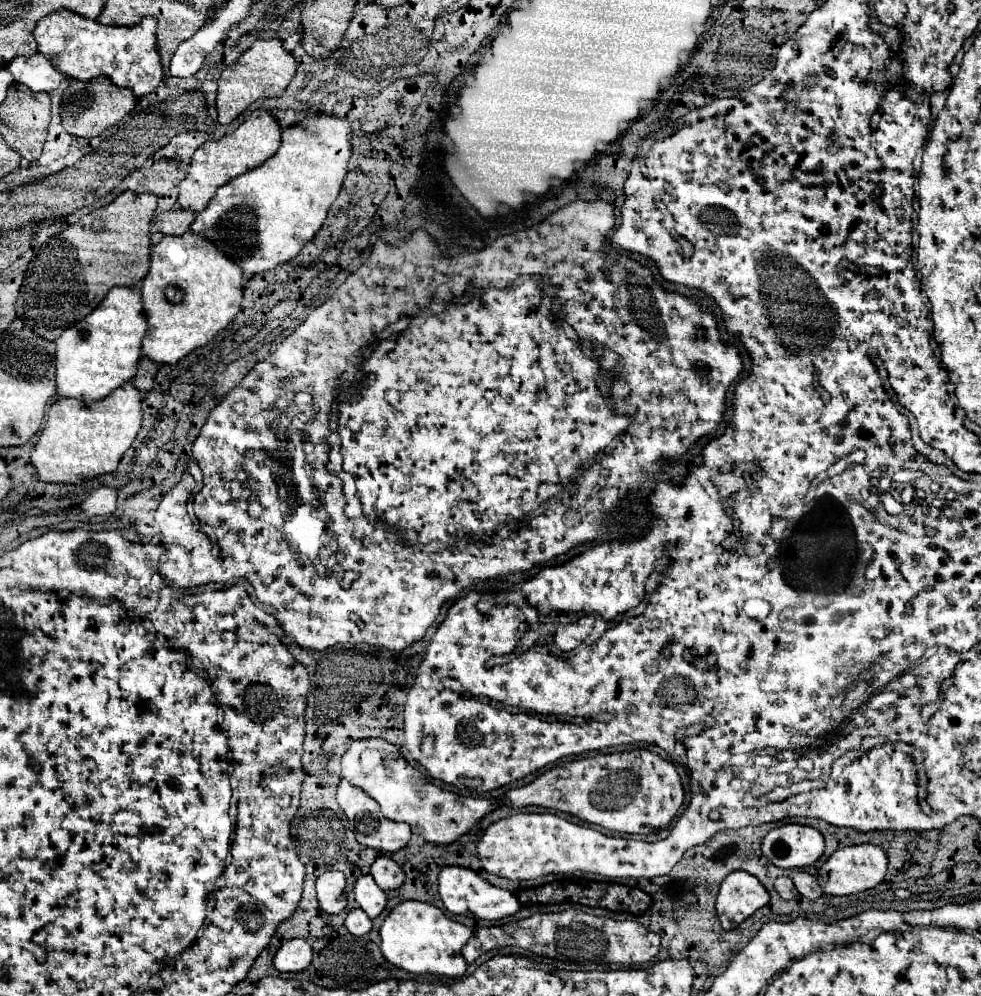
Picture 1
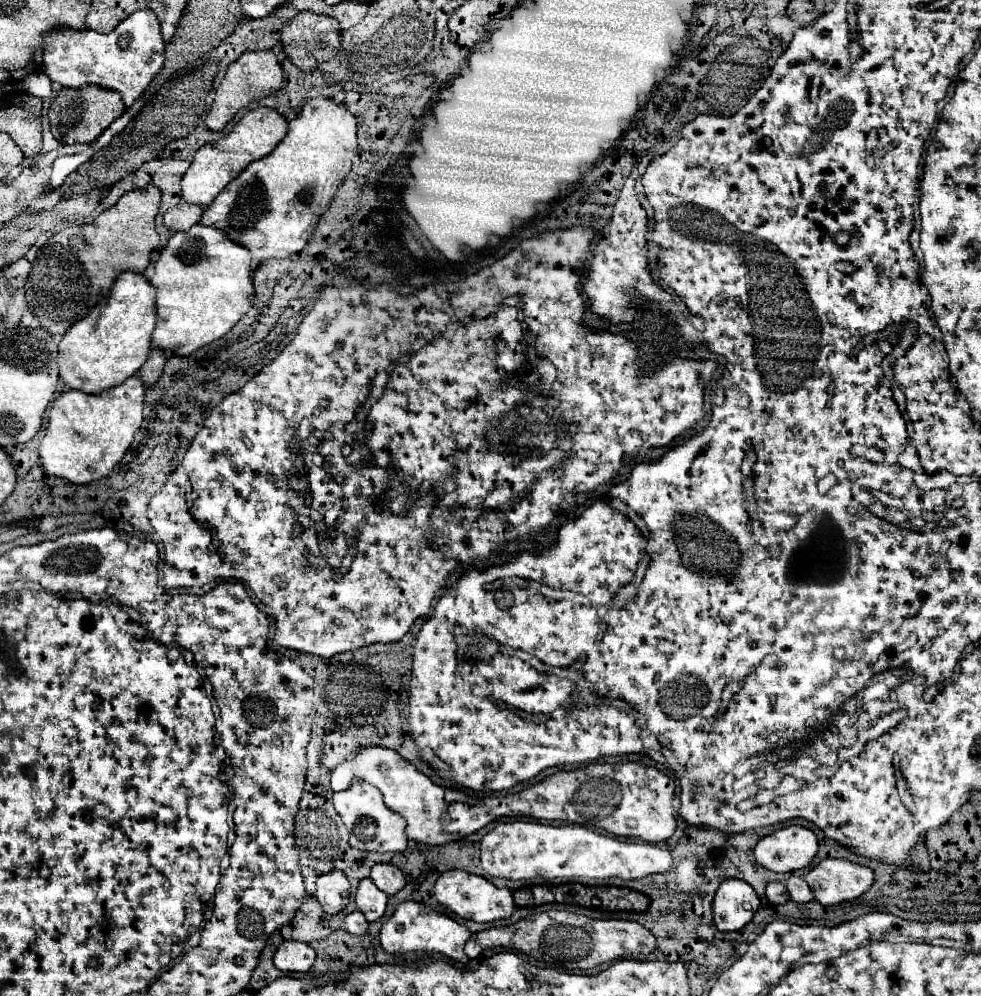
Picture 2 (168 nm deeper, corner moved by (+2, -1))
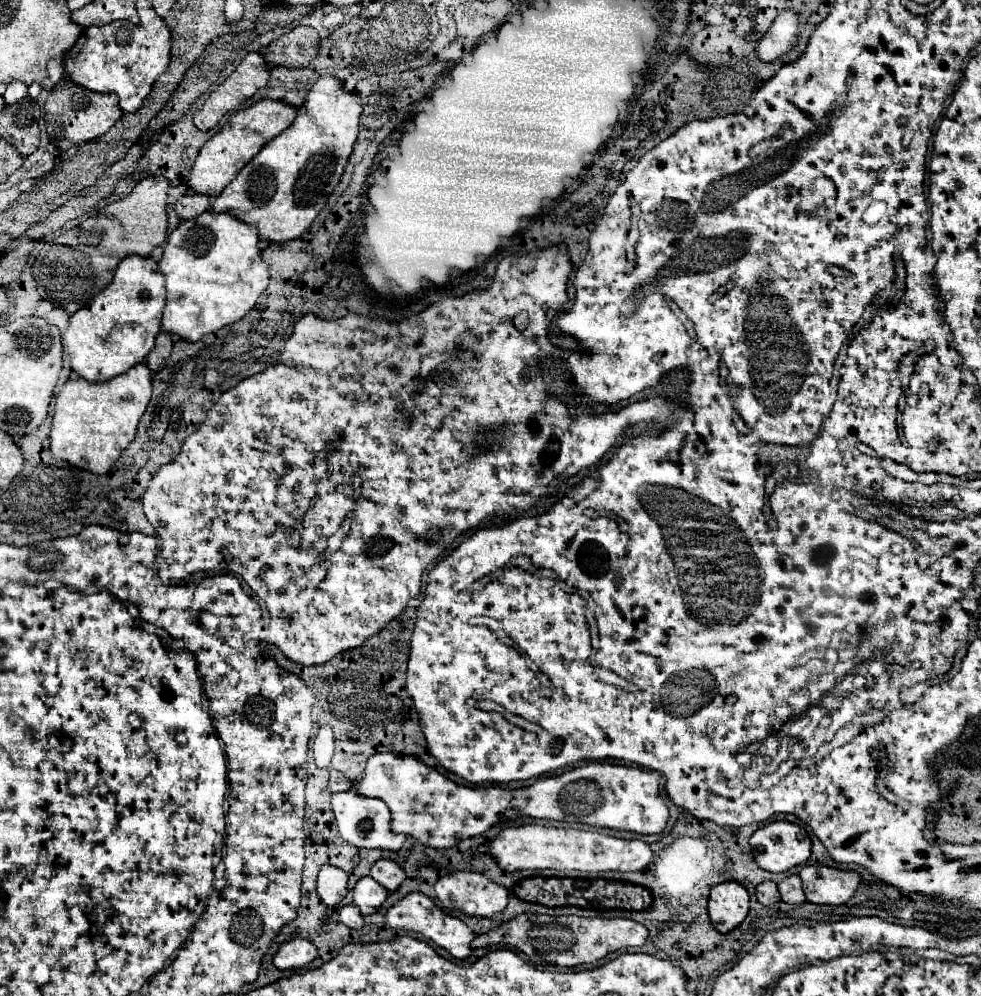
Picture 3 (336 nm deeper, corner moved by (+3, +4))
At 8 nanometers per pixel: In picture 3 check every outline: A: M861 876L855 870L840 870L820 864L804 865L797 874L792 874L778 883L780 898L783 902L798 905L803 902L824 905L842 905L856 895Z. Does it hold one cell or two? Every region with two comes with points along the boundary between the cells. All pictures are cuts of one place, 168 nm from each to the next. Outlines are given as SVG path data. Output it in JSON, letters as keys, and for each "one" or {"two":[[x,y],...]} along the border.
{"A":{"two":[[798,875],[802,888],[806,900]]}}

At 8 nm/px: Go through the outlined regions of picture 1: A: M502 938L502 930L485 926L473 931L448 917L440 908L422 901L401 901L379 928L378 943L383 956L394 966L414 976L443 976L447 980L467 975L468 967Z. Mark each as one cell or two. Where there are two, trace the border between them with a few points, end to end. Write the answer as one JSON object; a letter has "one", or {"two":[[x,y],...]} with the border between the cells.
{"A":{"two":[[473,931],[461,949],[461,955],[469,964]]}}

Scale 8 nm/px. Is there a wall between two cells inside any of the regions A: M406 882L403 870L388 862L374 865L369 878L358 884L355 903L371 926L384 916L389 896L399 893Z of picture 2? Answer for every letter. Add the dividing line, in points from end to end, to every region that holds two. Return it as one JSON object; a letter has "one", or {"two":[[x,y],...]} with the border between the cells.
{"A":{"two":[[368,878],[379,888],[389,895]]}}

